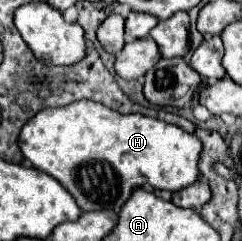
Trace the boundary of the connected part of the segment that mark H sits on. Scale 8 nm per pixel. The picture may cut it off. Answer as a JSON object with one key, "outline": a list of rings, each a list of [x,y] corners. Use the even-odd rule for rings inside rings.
{"outline":[[[78,100],[32,116],[20,132],[20,150],[34,168],[56,178],[82,210],[118,212],[136,186],[176,192],[196,182],[202,144],[174,124],[142,114],[118,114],[98,102]]]}

